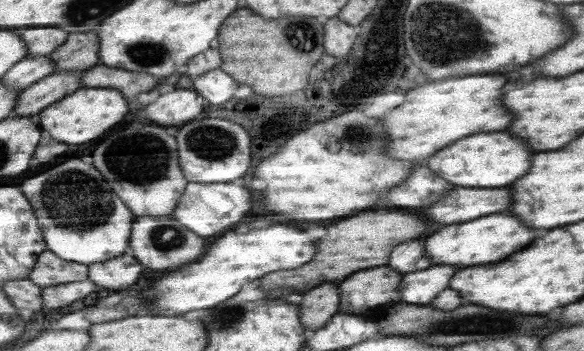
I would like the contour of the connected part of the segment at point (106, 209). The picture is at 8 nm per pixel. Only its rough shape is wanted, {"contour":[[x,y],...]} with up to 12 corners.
{"contour":[[71,158],[27,178],[47,248],[93,264],[138,216]]}

